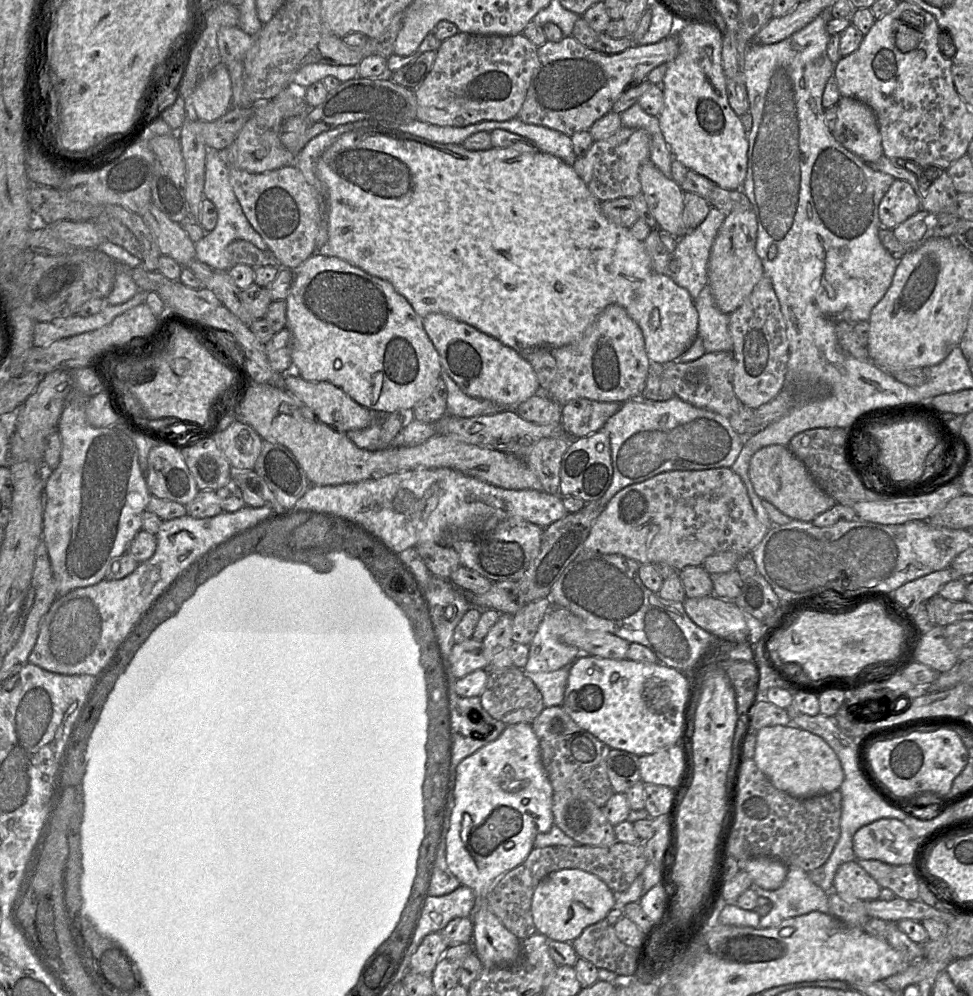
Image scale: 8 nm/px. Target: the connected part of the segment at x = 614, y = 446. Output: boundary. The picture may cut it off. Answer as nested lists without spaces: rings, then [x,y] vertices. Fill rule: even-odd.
[[[674,396],[673,398],[667,401],[652,401],[652,400],[644,400],[644,399],[630,399],[626,402],[622,403],[621,408],[611,416],[603,427],[609,433],[610,437],[610,445],[611,445],[611,457],[612,457],[612,465],[613,465],[613,477],[612,482],[606,492],[603,494],[599,501],[602,500],[606,496],[606,502],[609,502],[610,499],[621,489],[636,483],[643,482],[647,479],[650,479],[660,473],[667,471],[701,471],[701,470],[709,470],[716,468],[731,468],[731,466],[736,461],[739,453],[741,452],[744,446],[744,438],[735,432],[732,428],[729,419],[717,414],[715,412],[695,407],[678,396]]]

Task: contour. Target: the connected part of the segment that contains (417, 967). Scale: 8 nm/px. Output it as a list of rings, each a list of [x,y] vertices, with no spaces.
[[[442,932],[431,933],[423,939],[410,962],[410,970],[431,976],[439,959],[449,948]]]

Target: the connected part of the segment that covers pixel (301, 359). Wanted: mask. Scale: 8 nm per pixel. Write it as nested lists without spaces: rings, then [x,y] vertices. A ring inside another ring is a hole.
[[[327,252],[314,253],[294,271],[294,279],[286,301],[286,328],[290,333],[290,353],[293,371],[288,374],[297,374],[306,381],[329,382],[341,388],[347,395],[363,407],[376,414],[386,415],[398,410],[411,410],[423,398],[428,396],[443,372],[437,349],[427,335],[422,318],[412,308],[408,300],[401,295],[394,286],[379,277],[372,276],[362,269],[351,265],[347,261],[332,256]]]

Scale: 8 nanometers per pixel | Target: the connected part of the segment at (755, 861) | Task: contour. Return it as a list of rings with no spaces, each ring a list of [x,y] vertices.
[[[756,857],[739,862],[739,869],[749,874],[752,884],[765,890],[776,890],[785,881],[788,868],[782,862]]]

